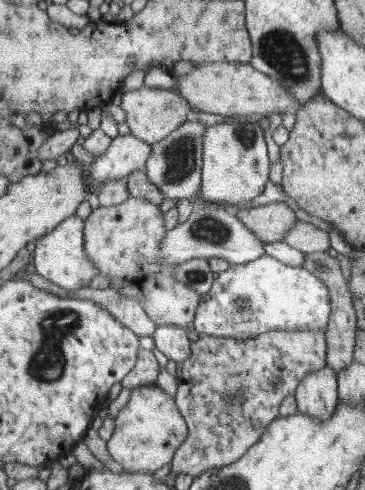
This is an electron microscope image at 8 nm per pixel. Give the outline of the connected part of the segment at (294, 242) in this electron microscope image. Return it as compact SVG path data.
M298 220L283 237L284 244L289 244L297 250L313 253L331 251L331 238L329 232L317 228L315 224Z

